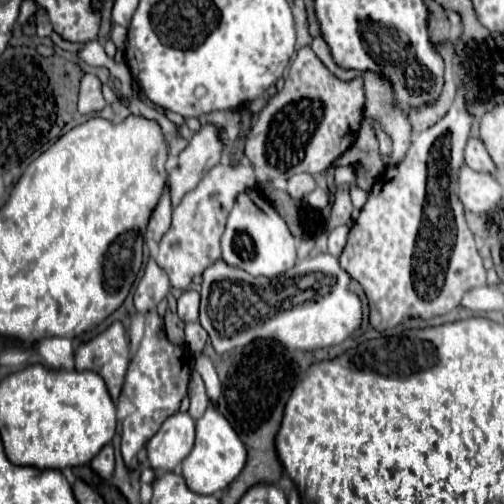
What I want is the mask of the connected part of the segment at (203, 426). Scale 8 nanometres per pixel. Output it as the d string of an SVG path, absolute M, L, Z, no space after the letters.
M209 407L203 413L203 417L195 421L195 447L181 463L181 473L191 491L199 495L213 495L217 491L223 491L241 473L245 459L247 459L245 445L237 437L229 421L215 407Z

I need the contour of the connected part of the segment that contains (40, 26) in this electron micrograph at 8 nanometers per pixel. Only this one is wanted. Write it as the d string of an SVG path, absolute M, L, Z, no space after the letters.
M37 9L35 13L35 19L37 19L37 35L51 35L51 23L49 23L49 17L45 13L45 9Z

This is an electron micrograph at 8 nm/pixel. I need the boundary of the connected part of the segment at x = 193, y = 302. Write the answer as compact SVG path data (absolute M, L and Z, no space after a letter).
M183 291L183 295L177 299L177 315L189 323L189 321L197 321L197 311L199 311L199 293L197 291Z

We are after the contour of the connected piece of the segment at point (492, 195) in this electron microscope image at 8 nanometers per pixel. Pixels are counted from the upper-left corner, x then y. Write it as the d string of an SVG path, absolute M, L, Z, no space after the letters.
M467 165L461 167L459 197L467 211L485 213L501 199L501 185L493 175L471 171Z

